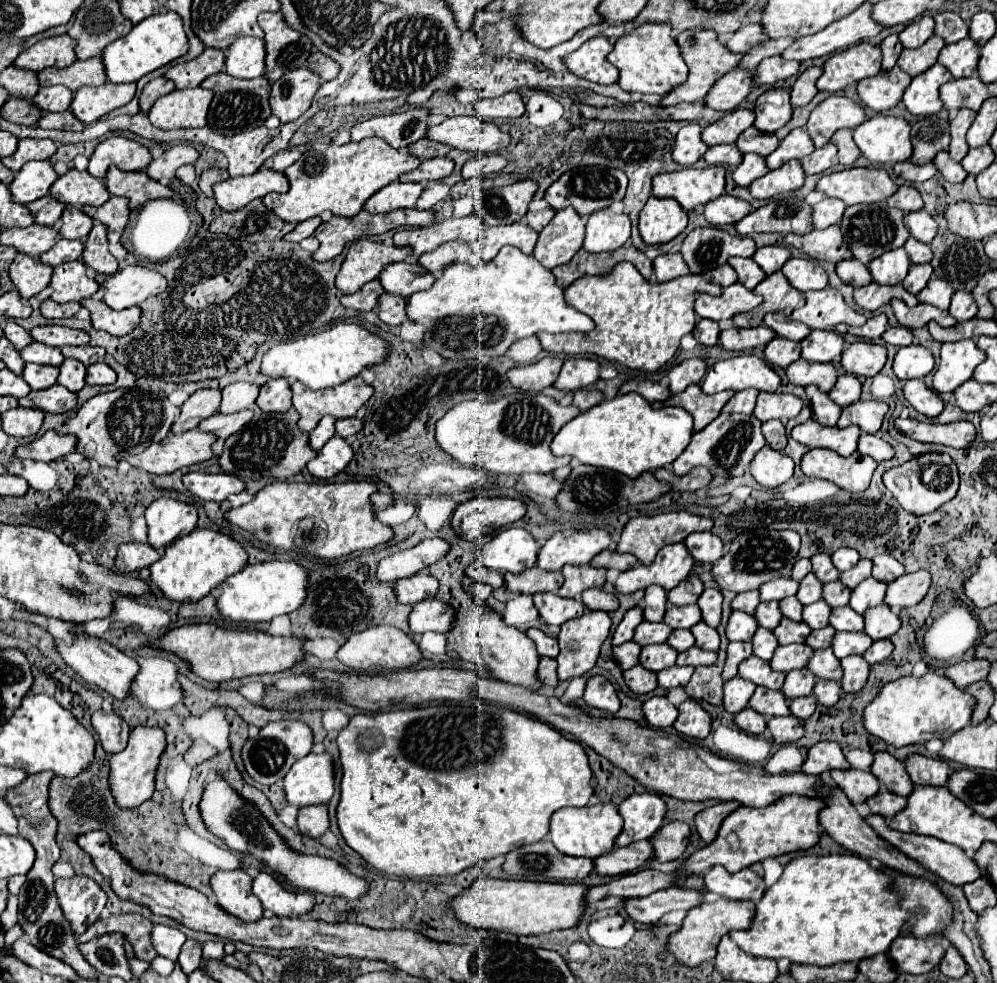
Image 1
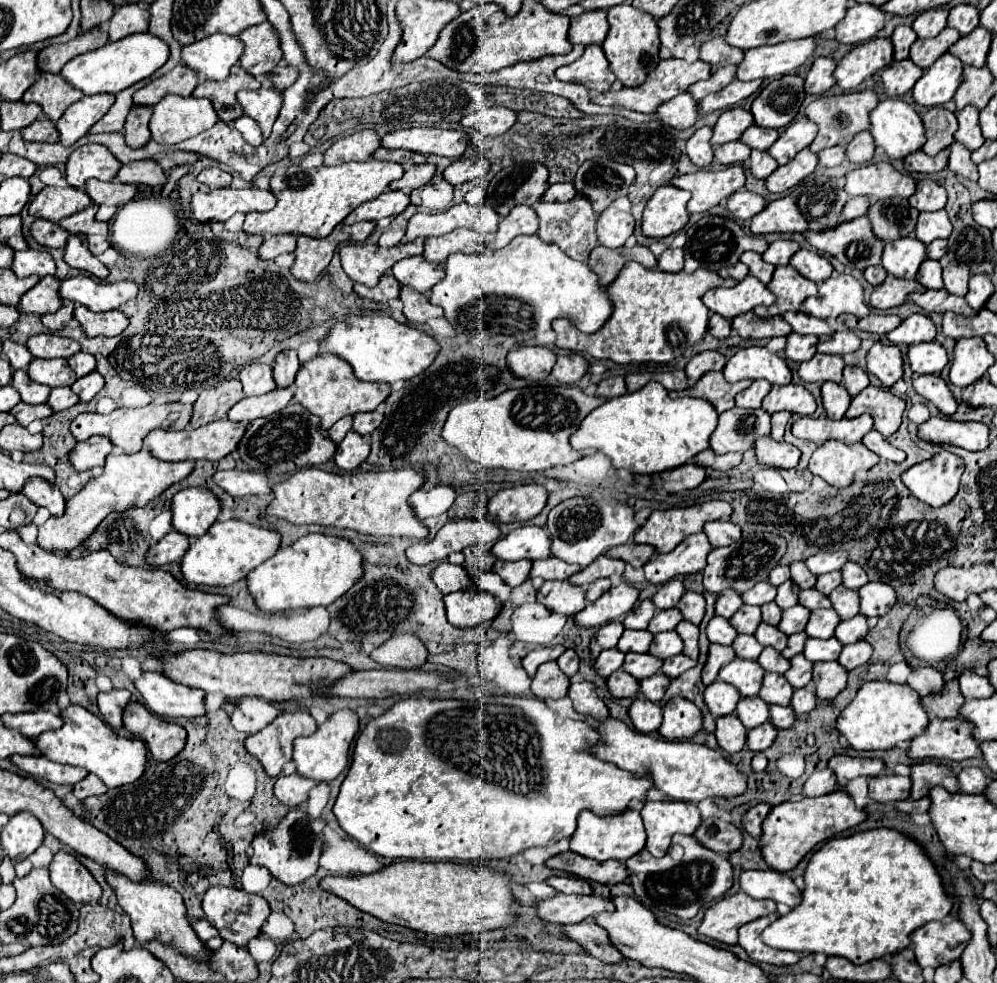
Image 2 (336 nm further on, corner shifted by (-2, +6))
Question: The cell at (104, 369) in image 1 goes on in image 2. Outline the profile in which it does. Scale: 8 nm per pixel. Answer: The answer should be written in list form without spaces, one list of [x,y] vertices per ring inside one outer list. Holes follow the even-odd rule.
[[[93,371],[91,375],[85,375],[85,377],[77,379],[71,385],[71,389],[79,395],[81,401],[91,401],[103,389],[103,385],[105,385],[105,379],[97,371]]]

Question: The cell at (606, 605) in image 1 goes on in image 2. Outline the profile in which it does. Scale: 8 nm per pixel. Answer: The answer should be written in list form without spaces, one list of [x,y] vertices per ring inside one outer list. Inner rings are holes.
[[[597,579],[597,581],[589,583],[589,585],[587,585],[587,601],[599,599],[609,587],[611,587],[611,581],[609,581],[609,579]]]

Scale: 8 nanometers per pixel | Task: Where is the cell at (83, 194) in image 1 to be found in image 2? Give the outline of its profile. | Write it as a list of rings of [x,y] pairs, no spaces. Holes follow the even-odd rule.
[[[71,185],[45,187],[29,205],[29,215],[59,221],[63,217],[87,209],[91,203],[91,197],[83,189],[75,189]]]

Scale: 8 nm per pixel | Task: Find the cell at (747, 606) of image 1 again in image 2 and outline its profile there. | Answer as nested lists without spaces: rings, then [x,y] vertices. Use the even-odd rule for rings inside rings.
[[[731,589],[731,591],[725,591],[725,593],[719,595],[717,605],[715,605],[715,613],[729,619],[729,617],[733,617],[733,613],[735,613],[741,605],[743,605],[741,595],[739,595],[735,589]]]

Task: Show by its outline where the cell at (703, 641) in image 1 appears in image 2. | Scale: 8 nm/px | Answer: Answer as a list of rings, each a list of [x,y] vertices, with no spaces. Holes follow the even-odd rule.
[[[681,621],[675,631],[681,635],[683,643],[685,643],[685,649],[683,653],[685,655],[691,655],[691,659],[699,659],[699,627],[693,625],[691,621]]]

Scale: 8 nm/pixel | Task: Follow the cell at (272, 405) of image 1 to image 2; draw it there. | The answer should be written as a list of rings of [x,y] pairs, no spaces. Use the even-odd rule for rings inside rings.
[[[295,351],[279,353],[275,359],[275,367],[273,367],[273,379],[275,379],[277,387],[289,387],[295,381],[299,367],[301,365],[299,365]]]

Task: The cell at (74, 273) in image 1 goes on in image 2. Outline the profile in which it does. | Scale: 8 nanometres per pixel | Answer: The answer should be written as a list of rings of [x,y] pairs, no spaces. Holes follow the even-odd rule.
[[[53,275],[43,277],[33,289],[29,289],[21,297],[21,303],[19,303],[21,311],[37,313],[37,315],[55,313],[63,303],[63,299],[59,297],[59,283],[61,283],[61,279],[57,279]]]

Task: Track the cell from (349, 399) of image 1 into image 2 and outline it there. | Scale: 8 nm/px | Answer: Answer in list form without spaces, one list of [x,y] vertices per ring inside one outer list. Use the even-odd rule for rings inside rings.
[[[317,355],[313,361],[305,363],[295,379],[295,401],[301,403],[309,413],[317,415],[321,419],[321,427],[329,429],[333,423],[337,423],[345,415],[375,411],[377,405],[389,395],[389,385],[385,383],[369,383],[359,381],[349,363],[335,357],[335,355]]]

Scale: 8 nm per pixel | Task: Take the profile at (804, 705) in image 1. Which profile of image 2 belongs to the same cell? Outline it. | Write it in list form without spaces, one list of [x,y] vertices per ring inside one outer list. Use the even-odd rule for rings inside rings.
[[[771,705],[769,707],[771,721],[777,729],[789,729],[795,723],[795,711],[791,707],[781,707],[781,705]]]

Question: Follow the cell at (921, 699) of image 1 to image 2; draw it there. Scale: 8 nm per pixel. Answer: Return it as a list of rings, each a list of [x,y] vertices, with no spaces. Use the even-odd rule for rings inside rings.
[[[869,681],[865,683],[855,699],[841,711],[837,719],[837,729],[849,741],[853,749],[873,751],[891,749],[899,741],[911,741],[921,735],[929,725],[929,715],[921,703],[917,691],[909,685],[899,685],[891,681]]]

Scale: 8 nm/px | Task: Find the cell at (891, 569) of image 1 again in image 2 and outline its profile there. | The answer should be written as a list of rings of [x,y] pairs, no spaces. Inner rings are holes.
[[[847,561],[847,563],[843,565],[841,573],[843,573],[843,585],[849,587],[849,589],[859,589],[859,587],[863,587],[863,585],[869,581],[867,573],[863,571],[863,567],[859,567],[859,565],[853,563],[853,561]]]

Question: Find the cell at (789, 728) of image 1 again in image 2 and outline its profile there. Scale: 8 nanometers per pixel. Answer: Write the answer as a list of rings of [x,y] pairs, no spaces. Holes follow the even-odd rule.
[[[767,721],[767,723],[763,723],[763,725],[759,725],[759,727],[755,727],[755,729],[749,731],[749,735],[747,735],[747,747],[751,751],[765,751],[767,747],[773,745],[775,737],[777,737],[777,729],[773,727],[771,721]]]

